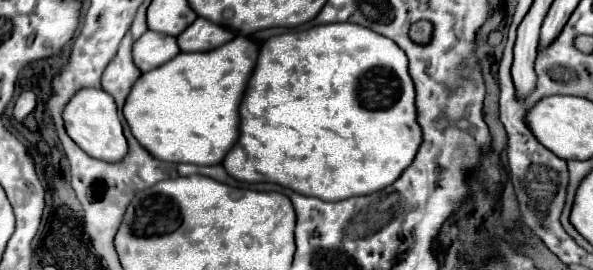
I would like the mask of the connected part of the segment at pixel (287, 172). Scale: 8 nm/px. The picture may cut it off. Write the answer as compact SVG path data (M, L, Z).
M322 24L310 30L288 32L288 34L268 38L260 48L258 64L246 92L248 94L244 94L244 100L240 106L240 118L242 118L240 138L222 162L226 172L242 182L274 182L284 188L292 188L304 196L314 196L320 200L346 200L350 196L364 196L390 186L412 164L412 158L422 142L422 130L416 124L416 92L414 92L412 76L408 74L408 56L404 54L404 50L400 50L400 46L396 46L396 42L364 26Z

